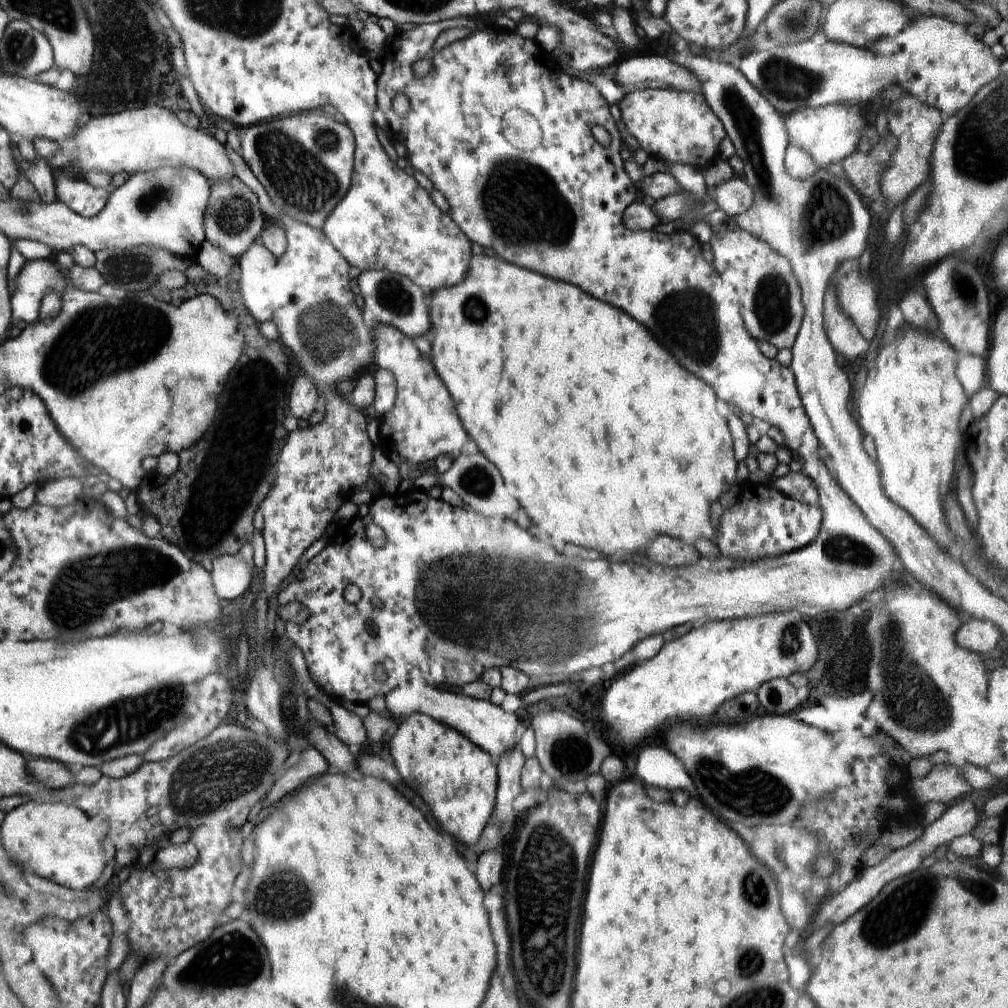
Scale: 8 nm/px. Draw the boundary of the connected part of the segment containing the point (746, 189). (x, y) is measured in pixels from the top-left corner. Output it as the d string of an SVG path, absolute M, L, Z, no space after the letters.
M732 177L713 191L707 190L708 199L713 198L729 217L746 212L754 204L754 191L742 178Z

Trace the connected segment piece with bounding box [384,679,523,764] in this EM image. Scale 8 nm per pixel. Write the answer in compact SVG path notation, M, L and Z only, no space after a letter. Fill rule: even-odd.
M422 679L407 680L405 683L397 684L397 687L392 688L392 692L384 695L384 698L386 698L385 714L391 718L398 718L398 716L402 718L414 712L432 716L434 720L462 732L470 742L474 742L490 756L494 756L496 764L500 755L504 755L506 751L518 745L523 732L517 713L507 713L489 700L475 699L463 693L454 694L446 688L428 686Z

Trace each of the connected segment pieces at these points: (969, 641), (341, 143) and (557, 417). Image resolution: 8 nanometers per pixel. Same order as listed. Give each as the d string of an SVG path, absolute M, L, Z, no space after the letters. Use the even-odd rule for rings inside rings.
M970 619L957 628L953 639L960 648L986 657L1002 639L1001 636L1001 630L991 622Z
M312 110L268 124L252 125L244 130L241 147L243 159L270 200L293 222L322 230L327 216L350 188L355 136L340 118Z
M484 254L473 256L474 258L472 258L470 264L468 264L468 272L466 272L466 276L464 276L464 280L462 280L460 284L456 284L454 288L442 288L442 290L429 293L429 295L432 294L432 296L430 296L432 302L429 304L429 315L432 324L432 332L434 332L434 340L432 340L432 336L429 334L431 342L430 356L432 357L432 364L434 368L436 368L435 371L438 372L438 376L440 376L440 380L446 384L448 392L454 396L456 412L460 414L460 420L464 420L466 432L470 430L470 436L476 440L480 452L500 470L500 474L502 474L502 478L504 478L504 484L506 484L510 496L514 496L514 498L520 502L520 506L526 510L526 514L530 516L530 520L538 526L539 537L543 534L547 535L546 537L548 538L552 538L553 545L556 547L554 549L558 553L562 553L564 550L563 546L561 550L562 543L565 547L565 544L570 542L570 544L578 544L578 546L584 546L584 548L594 548L594 550L598 550L600 554L606 554L606 556L614 554L616 550L626 550L626 552L632 554L634 550L646 548L648 540L650 540L652 536L656 536L656 534L666 534L666 536L672 536L672 538L680 538L680 540L686 542L686 544L692 544L694 538L700 538L700 536L702 536L702 528L708 524L708 508L710 508L710 502L714 502L722 492L726 492L726 488L728 488L728 486L726 486L726 480L736 480L736 460L718 460L718 458L734 458L734 456L732 456L732 436L730 435L728 426L726 426L726 418L722 418L722 416L716 412L717 396L714 396L712 388L710 388L706 382L698 380L694 374L686 372L674 358L670 358L670 352L666 352L666 348L662 348L662 346L648 334L648 330L646 330L642 324L638 324L638 322L636 322L634 318L630 318L628 314L620 312L618 308L614 308L614 306L610 306L610 304L606 304L606 302L598 302L598 300L592 298L592 296L584 296L584 292L582 292L580 288L576 288L576 286L570 286L570 284L566 284L566 282L556 282L556 280L552 280L552 278L540 276L540 274L536 274L536 272L530 272L530 270L526 270L526 268L518 268L518 266L514 266L514 264L508 264L508 262L500 260L500 258L496 258L496 256L484 256Z

